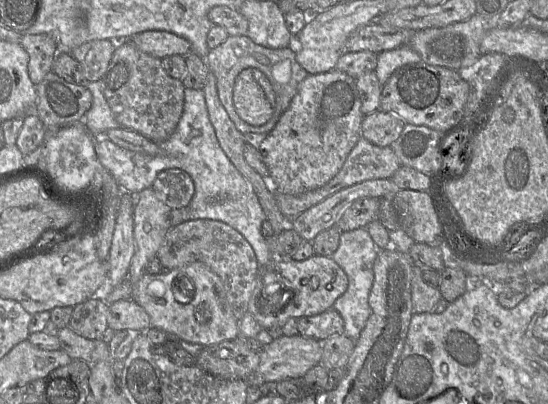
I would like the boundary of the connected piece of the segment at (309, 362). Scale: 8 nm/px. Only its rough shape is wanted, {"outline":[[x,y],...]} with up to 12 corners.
{"outline":[[281,336],[265,346],[266,381],[303,377],[321,363],[322,342]]}

